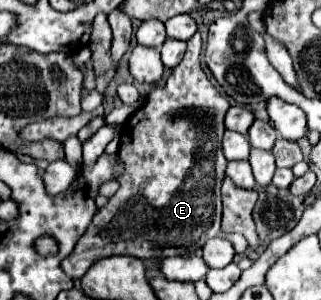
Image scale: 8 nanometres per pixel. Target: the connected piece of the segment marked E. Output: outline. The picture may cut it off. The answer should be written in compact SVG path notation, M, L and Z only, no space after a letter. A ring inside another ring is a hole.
M196 33L190 41L186 41L186 53L184 53L184 59L178 63L178 67L172 69L172 73L168 75L166 79L166 85L164 89L152 89L146 97L146 103L142 103L140 109L136 109L128 121L122 125L120 129L120 147L118 147L118 157L120 157L120 163L122 163L122 173L116 177L118 181L118 191L108 197L108 203L104 207L100 207L96 211L96 215L92 217L92 223L88 225L88 229L84 231L84 235L78 239L74 251L68 255L68 269L66 275L70 275L72 279L82 279L84 271L98 259L104 259L108 255L132 255L132 257L138 257L138 259L150 259L150 257L176 257L176 255L190 255L198 249L202 249L202 245L206 243L206 239L212 239L212 237L218 237L220 235L220 215L222 215L222 201L220 201L220 185L222 185L222 179L224 179L224 169L226 169L226 159L222 155L222 135L224 135L224 115L230 107L228 99L214 87L212 79L206 75L206 71L202 69L200 65L200 51L202 51L202 39L200 39L200 33ZM174 111L202 111L202 113L210 113L210 119L204 119L202 123L198 123L196 119L186 119L186 117L174 117Z

